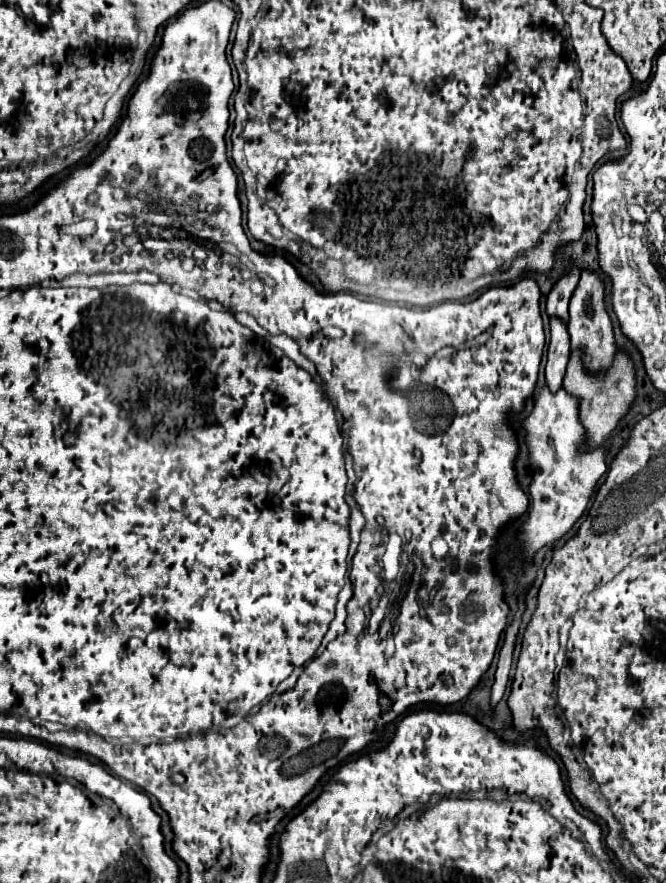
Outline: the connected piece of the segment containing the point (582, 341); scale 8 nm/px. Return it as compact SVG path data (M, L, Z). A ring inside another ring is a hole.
M591 268L581 270L579 284L569 302L569 324L567 326L569 326L569 334L571 334L571 348L573 350L583 348L583 352L585 352L583 362L585 362L587 370L595 372L595 370L607 368L613 362L613 354L615 354L617 346L615 346L615 336L613 336L613 322L605 308L605 282Z

